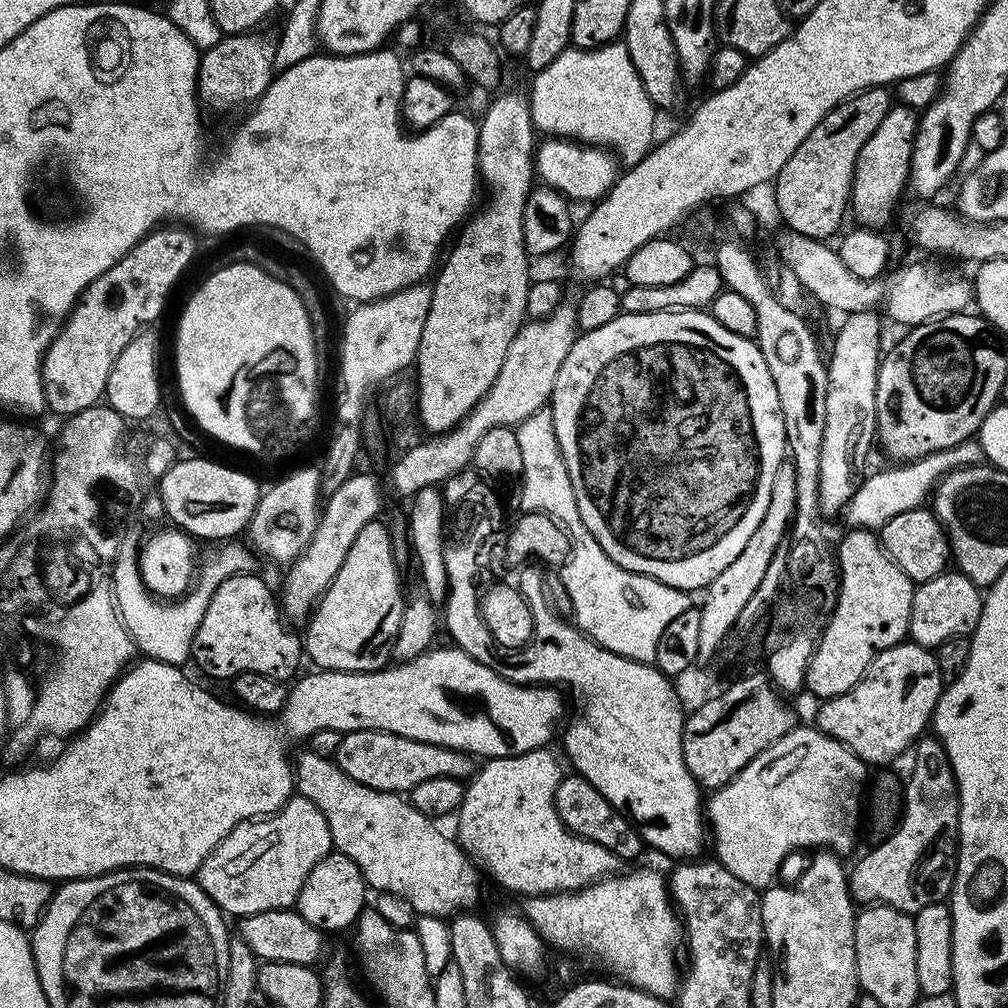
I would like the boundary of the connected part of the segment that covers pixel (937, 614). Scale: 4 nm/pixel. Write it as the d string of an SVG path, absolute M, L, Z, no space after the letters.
M946 570L925 584L915 585L912 593L912 609L908 623L908 636L911 643L934 650L942 642L959 636L971 637L978 626L978 618L982 614L984 596L982 590L970 578L961 572Z

